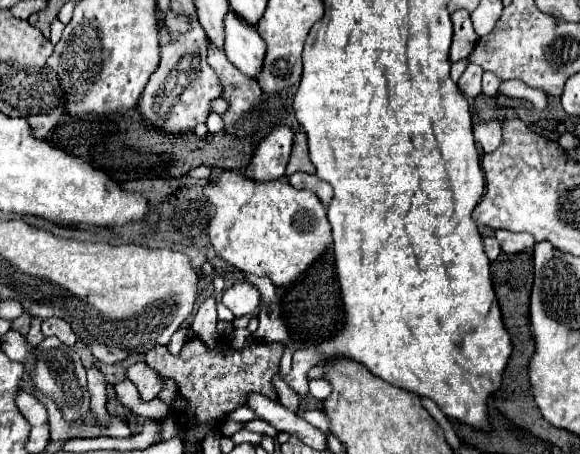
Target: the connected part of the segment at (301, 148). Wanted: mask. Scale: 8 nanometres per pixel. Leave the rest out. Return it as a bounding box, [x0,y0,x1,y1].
[286,131,314,177]

